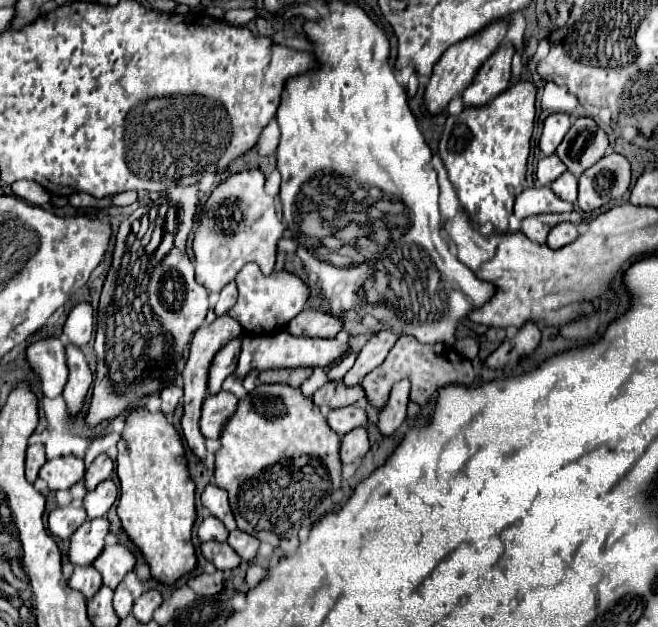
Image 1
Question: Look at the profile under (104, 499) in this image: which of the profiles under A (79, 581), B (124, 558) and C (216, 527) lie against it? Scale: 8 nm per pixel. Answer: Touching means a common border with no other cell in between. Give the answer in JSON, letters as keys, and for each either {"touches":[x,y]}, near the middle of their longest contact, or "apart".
{"A":"apart","B":"apart","C":"apart"}

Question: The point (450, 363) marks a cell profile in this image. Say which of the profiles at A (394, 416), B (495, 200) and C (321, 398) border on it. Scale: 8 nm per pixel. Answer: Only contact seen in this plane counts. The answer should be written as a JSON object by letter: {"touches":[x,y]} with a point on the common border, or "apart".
{"A":{"touches":[392,387]},"B":"apart","C":{"touches":[362,390]}}

